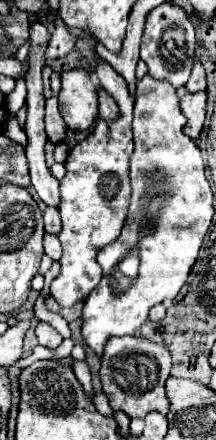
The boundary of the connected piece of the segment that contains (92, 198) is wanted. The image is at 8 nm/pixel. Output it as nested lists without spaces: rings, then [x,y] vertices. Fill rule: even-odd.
[[[95,56],[95,76],[99,78],[99,84],[115,98],[119,104],[121,116],[113,122],[99,120],[93,132],[75,144],[69,150],[69,158],[65,162],[67,174],[61,180],[61,222],[63,228],[57,234],[63,256],[61,256],[61,272],[51,282],[51,296],[61,306],[73,306],[75,302],[81,302],[89,296],[89,292],[99,284],[101,280],[101,266],[97,264],[97,252],[99,248],[111,244],[117,240],[127,208],[131,198],[131,184],[129,184],[129,164],[133,156],[133,138],[131,138],[131,118],[133,118],[133,96],[127,92],[125,80],[113,70],[113,66]]]

